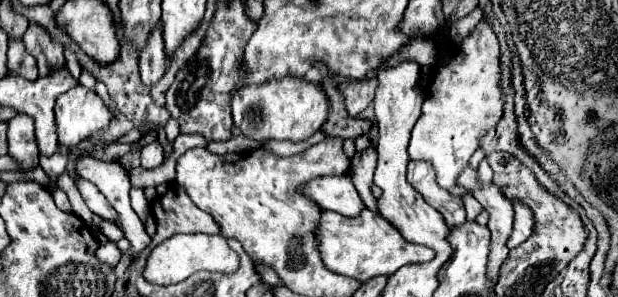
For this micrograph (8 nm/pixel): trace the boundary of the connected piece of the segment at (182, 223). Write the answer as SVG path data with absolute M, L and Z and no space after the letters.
M177 184L169 186L165 196L157 196L151 204L151 214L157 222L157 234L151 238L149 248L159 246L163 240L179 234L179 232L207 232L219 234L219 226L211 218L211 214L199 210L183 188Z

